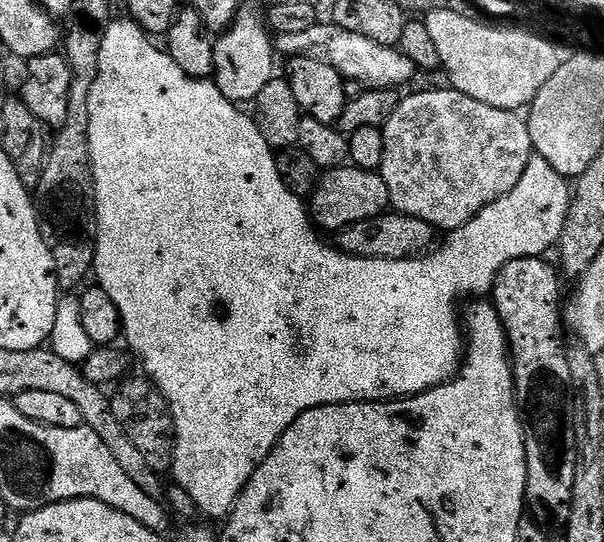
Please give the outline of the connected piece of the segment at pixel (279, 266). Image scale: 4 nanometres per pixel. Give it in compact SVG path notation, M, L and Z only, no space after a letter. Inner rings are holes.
M130 19L112 20L111 25L105 31L105 43L101 43L101 63L97 63L97 79L93 83L93 91L89 95L89 151L91 152L91 175L95 178L95 213L99 217L99 242L97 243L97 251L95 252L95 268L93 277L98 288L107 292L109 299L113 299L113 303L117 303L117 309L123 319L123 333L125 341L131 344L130 352L137 353L143 359L142 372L146 374L150 380L154 381L155 386L162 391L165 399L171 404L171 414L175 420L175 463L173 466L174 484L180 485L185 492L190 495L195 504L196 510L200 514L204 513L207 517L226 518L231 510L235 507L235 501L239 498L239 492L251 482L251 477L257 471L257 467L267 456L275 449L276 443L285 435L285 431L299 418L305 411L316 409L322 405L348 405L351 401L390 401L392 399L402 399L404 397L416 397L418 393L424 393L430 389L437 388L438 385L446 385L456 373L459 372L465 360L465 329L461 324L461 313L455 310L455 304L462 297L467 297L470 293L479 293L475 295L487 295L494 290L495 280L501 271L501 267L505 267L507 261L513 259L525 259L526 257L543 257L546 249L558 242L561 231L565 227L565 219L569 215L569 207L573 196L573 185L568 178L563 177L555 170L545 158L538 155L532 156L530 163L525 167L525 175L521 175L521 179L517 179L517 187L513 187L513 191L509 191L509 195L505 195L501 199L497 199L493 203L489 203L489 207L485 207L473 219L469 219L469 223L465 223L460 229L450 230L446 234L447 237L434 251L428 251L417 257L406 257L405 259L365 259L364 257L354 257L348 253L344 253L342 249L334 244L322 245L319 242L320 234L317 232L316 226L313 224L313 218L309 212L308 206L305 204L304 198L300 194L293 192L283 181L283 176L279 170L279 162L277 160L276 150L271 148L271 144L265 139L265 135L259 130L258 120L254 116L246 117L242 113L240 106L234 101L230 101L225 95L221 95L221 91L215 86L214 80L200 79L198 77L190 77L185 71L181 71L181 67L177 67L177 63L172 59L170 53L159 49L155 45L151 45L152 38L145 32L136 21Z

